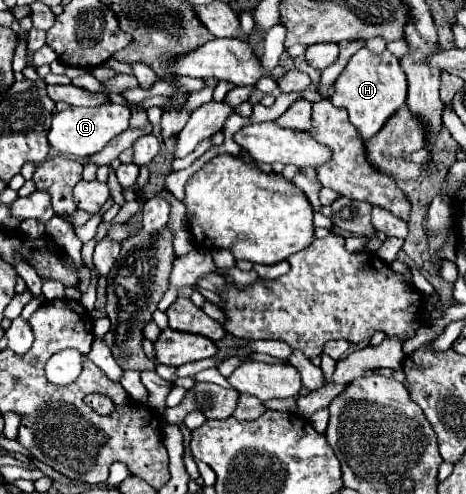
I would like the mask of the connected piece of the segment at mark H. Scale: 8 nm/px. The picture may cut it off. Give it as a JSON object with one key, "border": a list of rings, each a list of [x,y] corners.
{"border":[[[363,47],[352,55],[348,65],[336,79],[336,95],[332,97],[332,103],[348,111],[350,123],[358,129],[362,141],[368,141],[382,129],[382,125],[386,125],[392,115],[396,115],[404,107],[406,91],[408,83],[398,59],[390,51],[384,51],[382,55],[372,55]]]}

